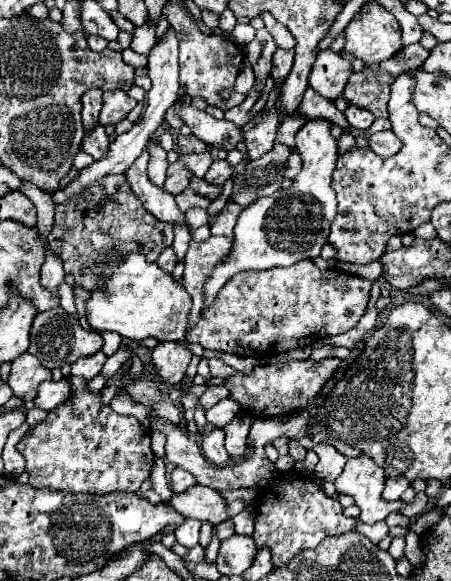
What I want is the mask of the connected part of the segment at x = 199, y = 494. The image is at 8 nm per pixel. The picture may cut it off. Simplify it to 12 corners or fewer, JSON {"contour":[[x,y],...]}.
{"contour":[[200,484],[174,494],[170,506],[186,518],[218,526],[228,504]]}

